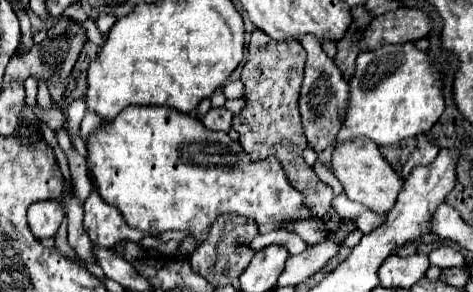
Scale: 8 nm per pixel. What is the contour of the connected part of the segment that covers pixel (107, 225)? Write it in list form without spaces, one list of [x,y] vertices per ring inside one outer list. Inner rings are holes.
[[[91,192],[91,196],[85,200],[85,220],[83,220],[85,232],[89,234],[91,242],[103,248],[111,248],[119,240],[133,240],[139,242],[145,236],[158,237],[157,232],[143,232],[123,222],[123,216],[119,210],[103,198],[99,198],[97,192]]]

